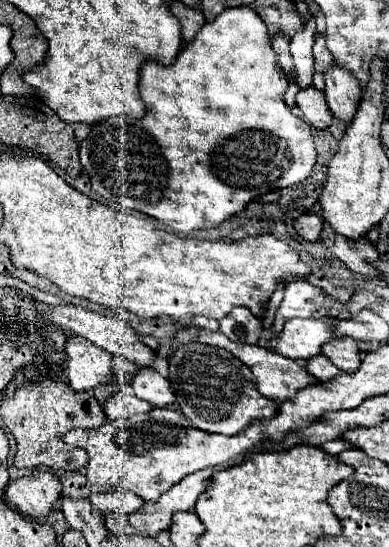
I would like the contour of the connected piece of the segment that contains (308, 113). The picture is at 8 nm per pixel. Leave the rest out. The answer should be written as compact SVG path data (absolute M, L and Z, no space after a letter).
M314 86L300 90L300 94L296 94L296 106L300 106L300 112L302 112L302 118L306 124L320 128L320 130L330 126L332 114L328 110L326 98Z

